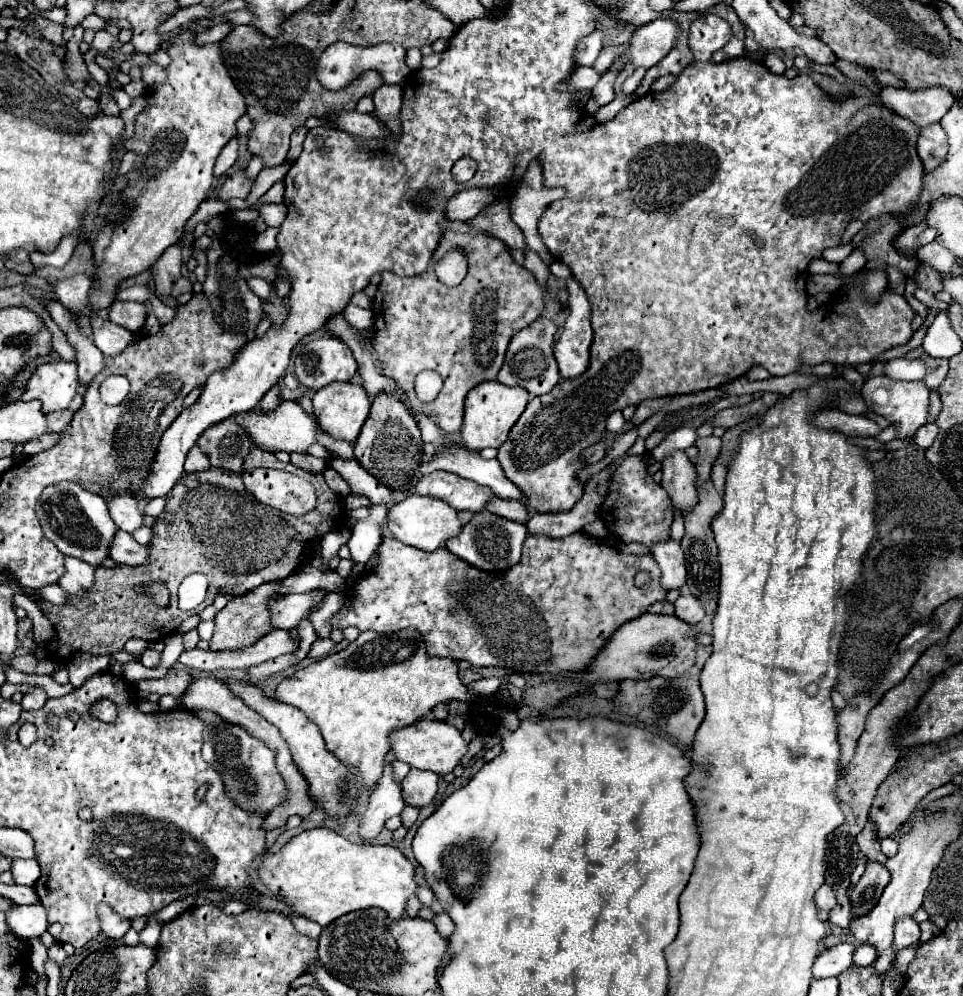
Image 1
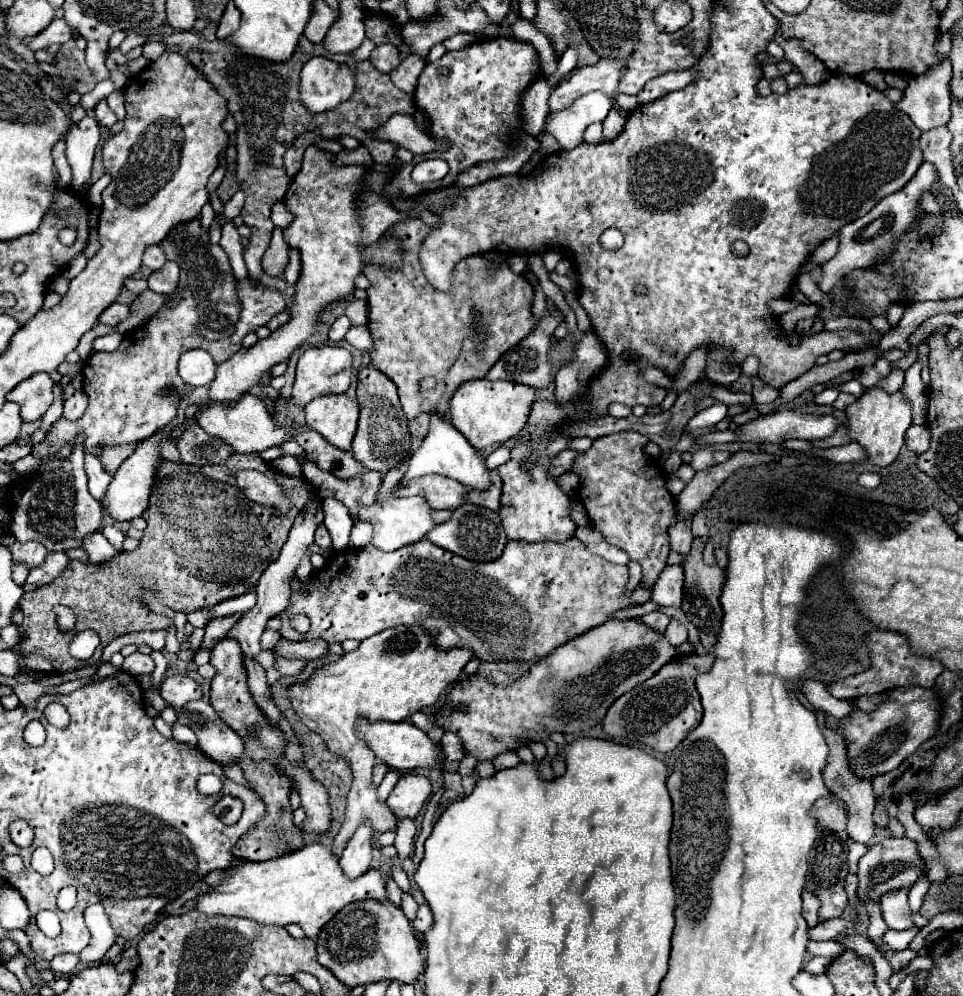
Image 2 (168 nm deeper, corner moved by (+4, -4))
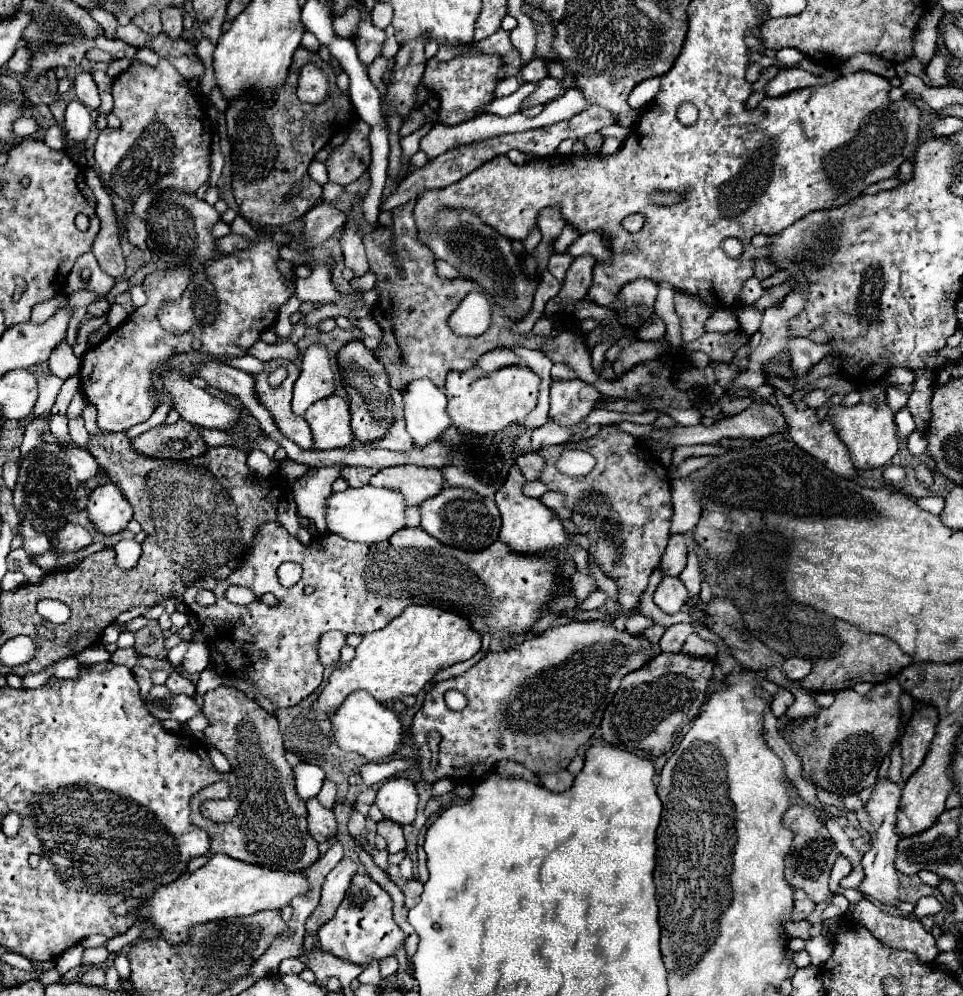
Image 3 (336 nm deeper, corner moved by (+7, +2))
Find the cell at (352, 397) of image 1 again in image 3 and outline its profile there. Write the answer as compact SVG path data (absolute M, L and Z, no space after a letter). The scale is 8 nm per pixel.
M330 395L310 405L304 413L304 419L312 429L314 449L340 449L350 445L354 439L350 429L348 401L338 395Z

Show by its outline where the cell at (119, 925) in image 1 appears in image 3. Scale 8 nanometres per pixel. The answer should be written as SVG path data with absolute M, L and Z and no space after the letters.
M74 945L74 947L66 949L66 951L56 959L56 969L58 969L58 973L60 973L62 977L64 977L66 971L70 971L72 967L78 967L78 965L80 965L82 951L84 951L82 945Z

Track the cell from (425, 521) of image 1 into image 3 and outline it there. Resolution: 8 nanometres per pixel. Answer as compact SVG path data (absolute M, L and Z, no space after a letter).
M364 485L358 489L348 487L346 491L332 493L326 499L326 525L330 533L336 533L348 541L378 543L404 527L404 511L406 505L398 491L376 489L372 485Z

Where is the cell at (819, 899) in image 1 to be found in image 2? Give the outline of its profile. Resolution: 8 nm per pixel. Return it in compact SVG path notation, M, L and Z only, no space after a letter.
M803 891L803 917L809 927L819 925L819 915L817 915L819 907L821 907L821 901L813 893Z

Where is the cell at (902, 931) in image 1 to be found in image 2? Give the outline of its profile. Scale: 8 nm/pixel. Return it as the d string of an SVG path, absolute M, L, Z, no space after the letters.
M885 893L881 899L881 911L883 919L889 929L893 931L905 931L913 927L911 921L911 911L907 905L907 895L905 893Z

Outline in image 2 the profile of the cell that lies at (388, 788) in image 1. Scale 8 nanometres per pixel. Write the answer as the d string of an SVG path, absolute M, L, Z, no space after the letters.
M363 821L353 833L353 837L347 841L347 847L339 859L347 877L359 877L361 873L365 873L365 869L371 867L373 835L375 835L373 825L369 821Z

